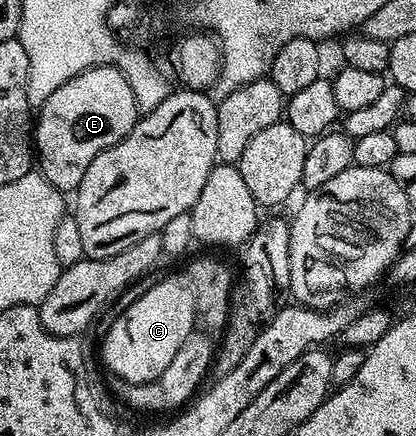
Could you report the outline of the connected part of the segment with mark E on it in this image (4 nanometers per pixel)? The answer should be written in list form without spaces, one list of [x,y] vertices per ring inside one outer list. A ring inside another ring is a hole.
[[[102,64],[69,78],[65,86],[57,86],[57,90],[49,94],[49,98],[38,109],[33,124],[33,152],[37,157],[37,168],[43,171],[42,179],[64,194],[74,193],[81,178],[85,178],[85,170],[89,170],[89,162],[93,162],[101,150],[109,150],[109,146],[121,142],[121,138],[133,130],[140,115],[133,98],[133,86],[129,86],[125,74],[121,74],[114,64]]]

